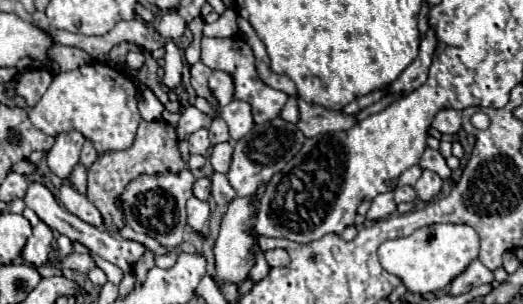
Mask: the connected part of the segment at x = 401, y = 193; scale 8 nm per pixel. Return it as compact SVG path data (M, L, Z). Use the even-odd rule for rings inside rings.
M397 186L395 192L393 192L393 196L395 196L397 204L411 202L411 200L415 200L415 190L413 190L413 186Z

